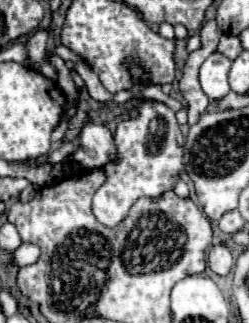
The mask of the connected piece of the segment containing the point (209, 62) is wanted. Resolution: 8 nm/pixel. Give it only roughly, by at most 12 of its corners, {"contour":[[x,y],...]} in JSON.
{"contour":[[213,52],[201,66],[199,80],[209,100],[229,92],[231,60]]}

